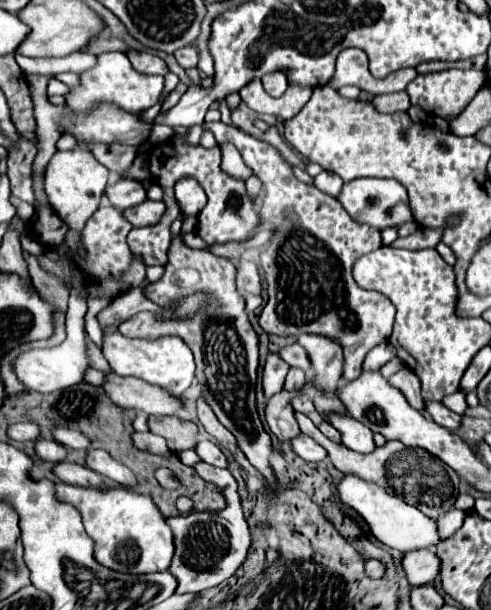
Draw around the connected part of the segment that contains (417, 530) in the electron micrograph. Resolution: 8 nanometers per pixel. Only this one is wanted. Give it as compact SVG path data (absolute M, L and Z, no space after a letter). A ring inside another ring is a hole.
M349 473L337 483L337 495L343 505L353 509L367 523L373 537L391 549L413 551L413 549L423 549L427 545L439 543L435 521L425 517L419 509L407 505L401 497L387 493L383 487L379 487L371 481L365 481L365 479Z

